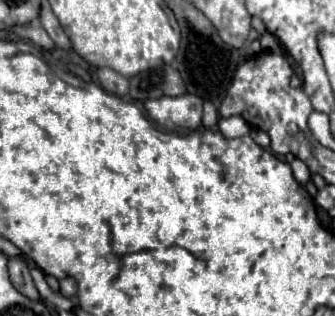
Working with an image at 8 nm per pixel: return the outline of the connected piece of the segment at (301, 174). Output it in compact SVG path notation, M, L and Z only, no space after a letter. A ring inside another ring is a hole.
M293 160L291 162L291 168L293 168L293 176L295 176L295 180L299 182L299 184L307 184L309 182L309 178L311 178L311 174L309 174L309 170L307 170L307 166L301 162L301 160Z

